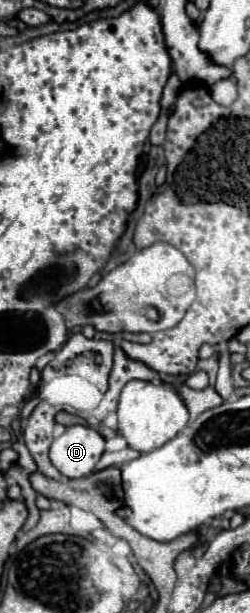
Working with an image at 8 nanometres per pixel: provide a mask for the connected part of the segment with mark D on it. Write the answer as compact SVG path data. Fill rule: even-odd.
M85 425L67 427L51 445L51 463L69 479L93 473L99 457L105 451L105 439L99 431Z

